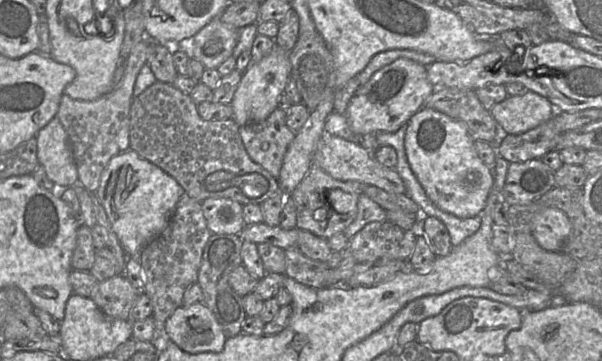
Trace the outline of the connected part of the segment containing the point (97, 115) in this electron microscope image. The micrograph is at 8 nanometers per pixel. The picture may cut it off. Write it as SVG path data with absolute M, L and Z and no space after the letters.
M149 39L137 43L126 59L124 75L118 88L93 101L80 101L63 94L57 117L65 129L77 166L78 184L95 194L103 170L110 159L129 150L130 107L136 78L147 60Z

